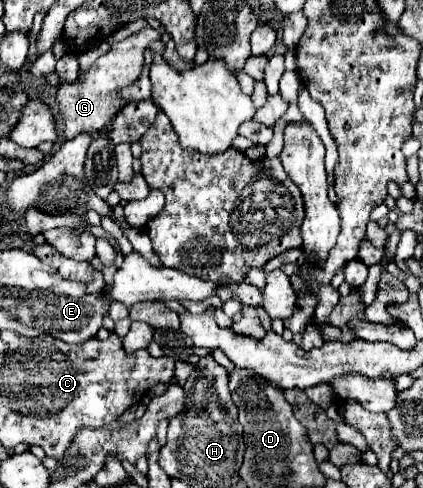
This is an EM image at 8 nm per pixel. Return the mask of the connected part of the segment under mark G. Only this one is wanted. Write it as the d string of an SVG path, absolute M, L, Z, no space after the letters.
M145 26L139 34L133 34L121 42L115 42L113 48L105 56L97 58L97 62L87 72L81 72L75 82L59 84L57 110L59 110L59 118L63 122L65 138L73 138L81 132L97 134L99 130L105 128L105 124L125 104L121 98L117 98L117 90L131 86L139 78L141 68L143 68L143 52L155 40L161 40L161 34L157 30L153 30L151 26Z

